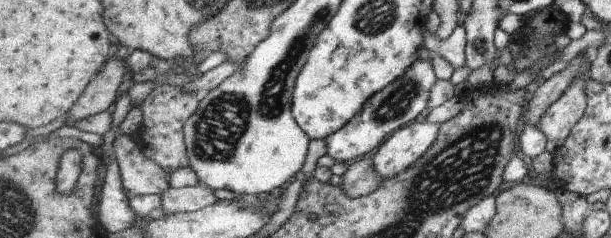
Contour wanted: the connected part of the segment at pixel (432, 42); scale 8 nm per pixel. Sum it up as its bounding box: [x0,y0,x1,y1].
[426,23,468,69]

